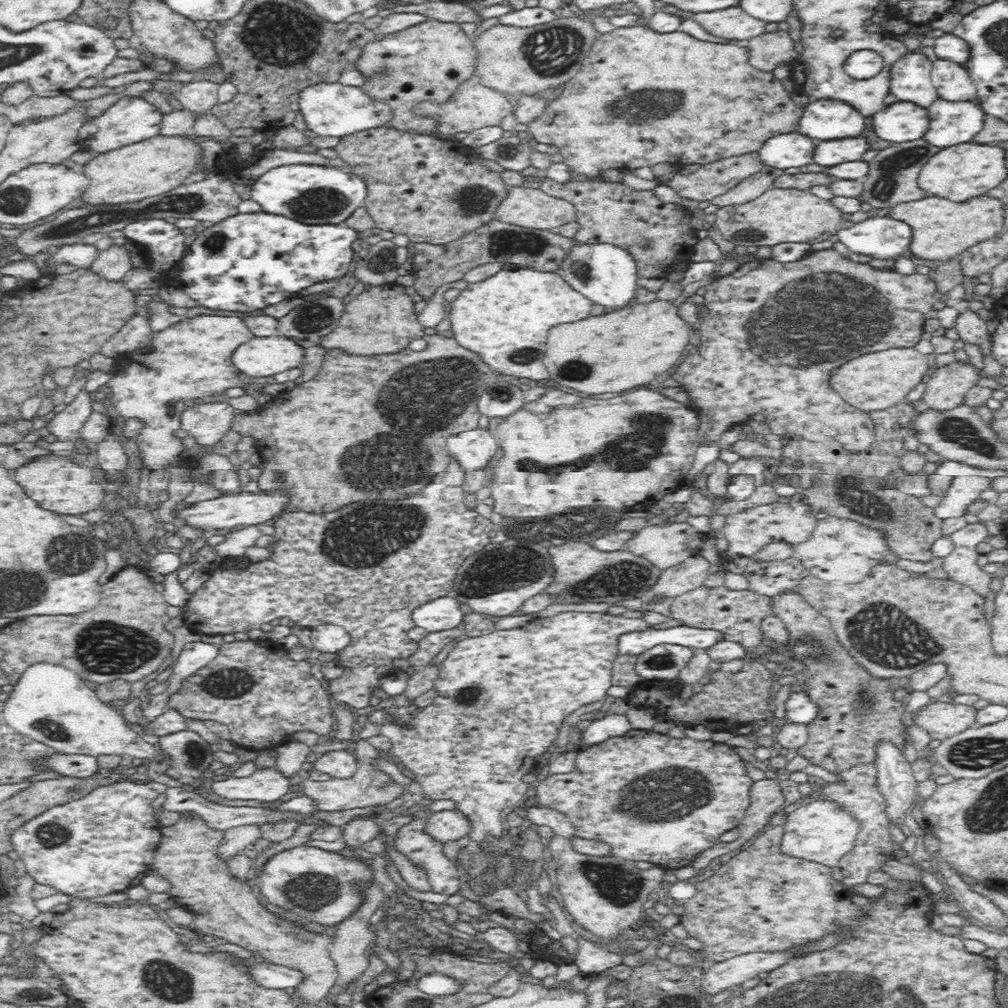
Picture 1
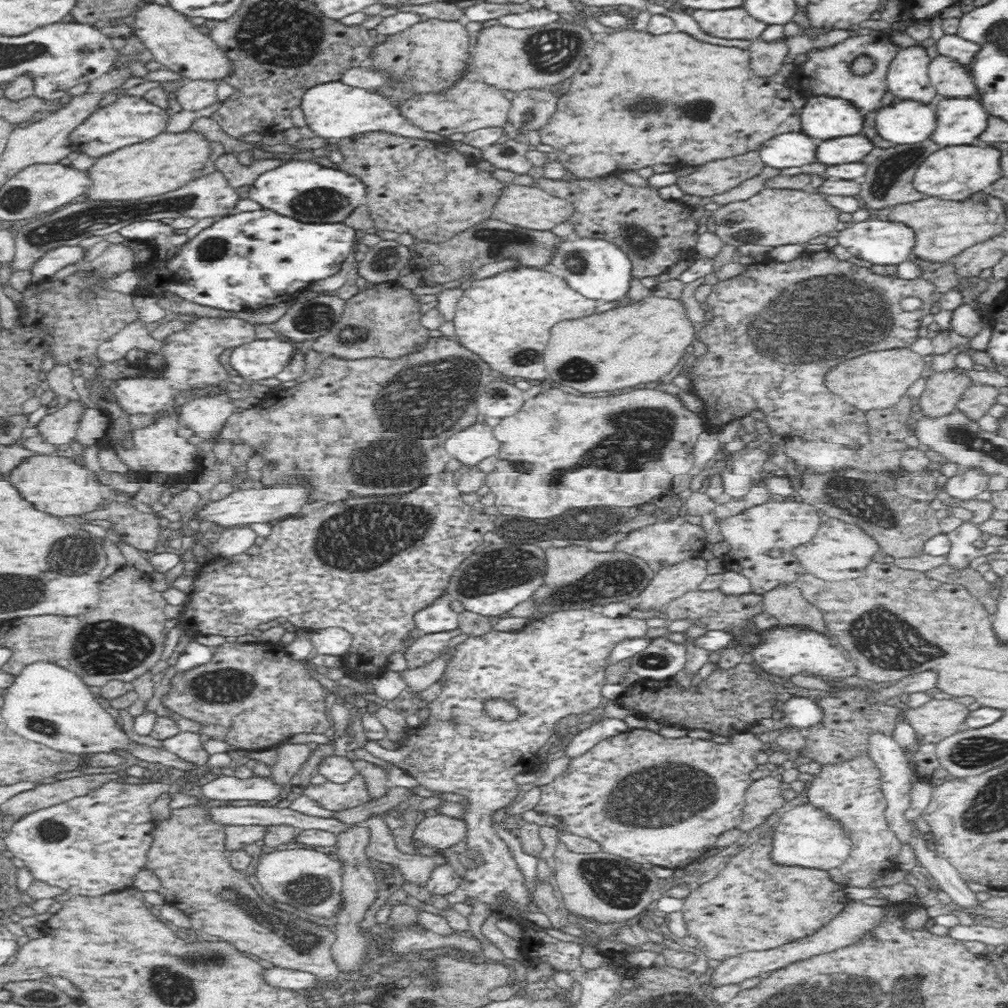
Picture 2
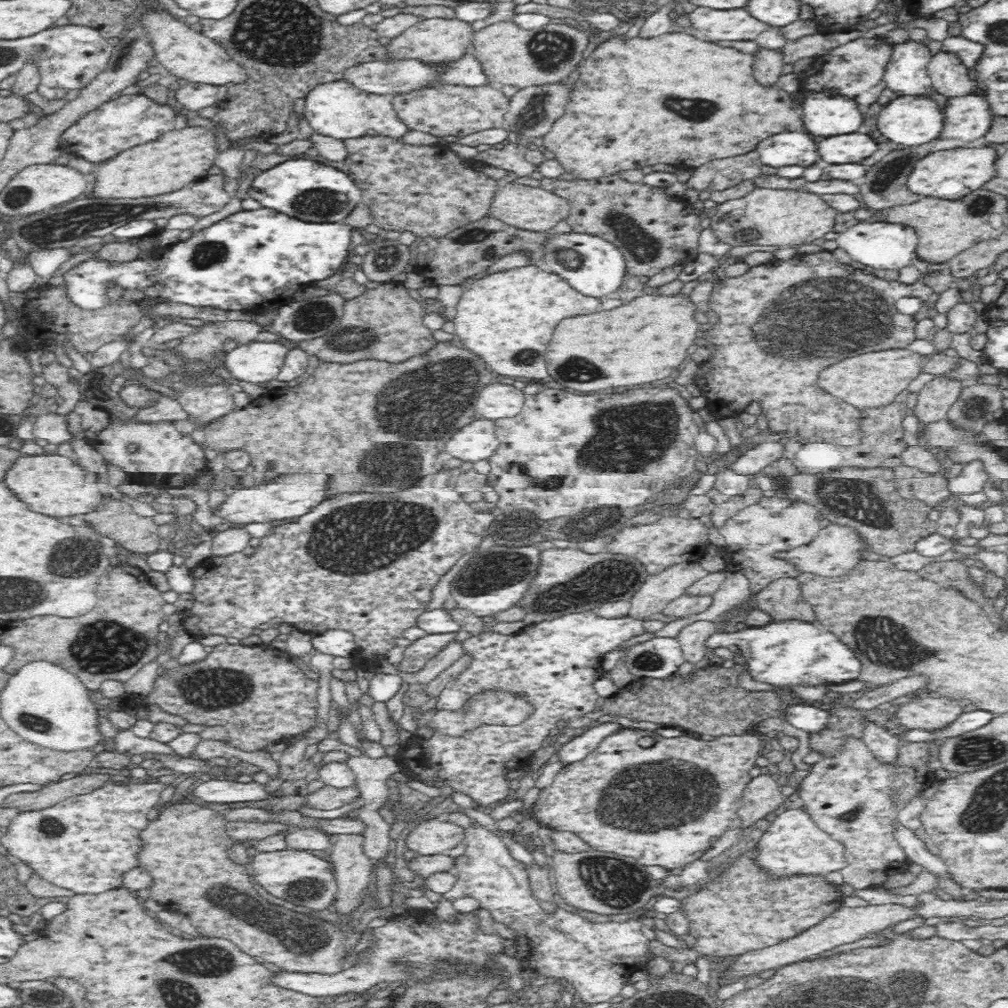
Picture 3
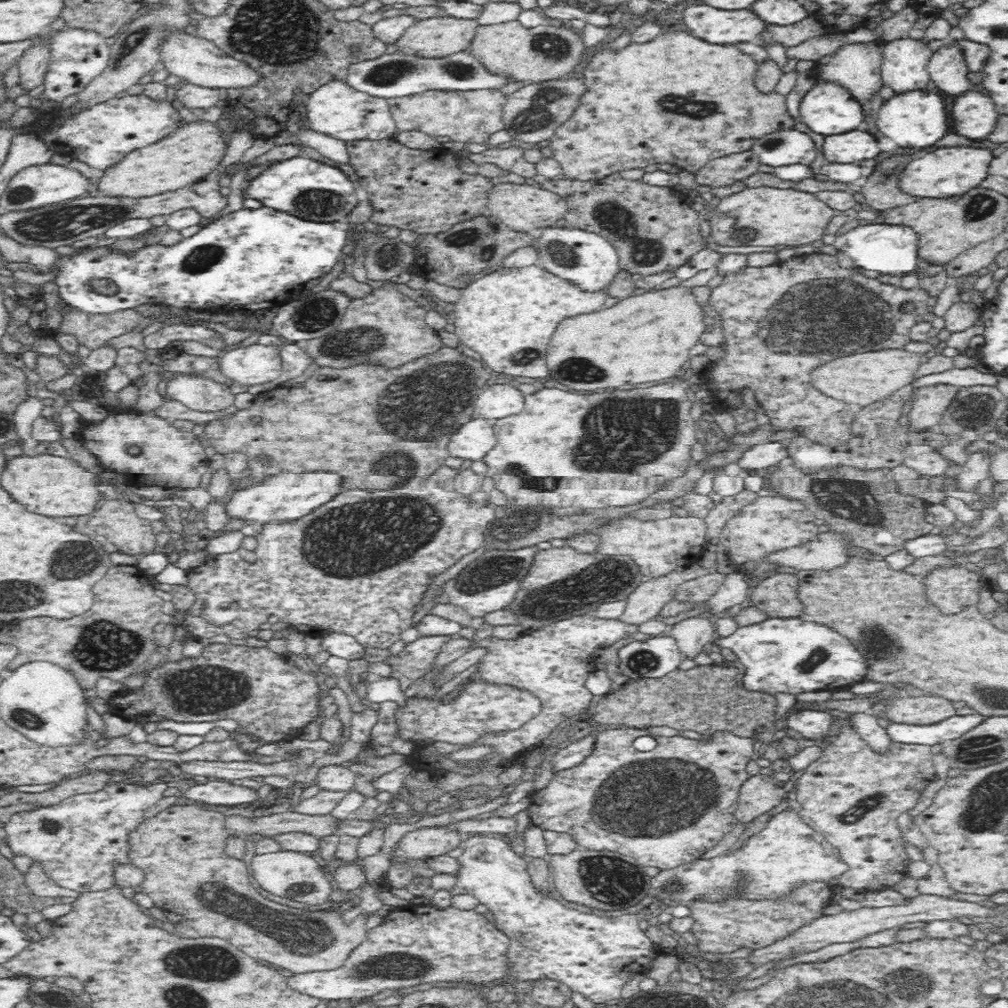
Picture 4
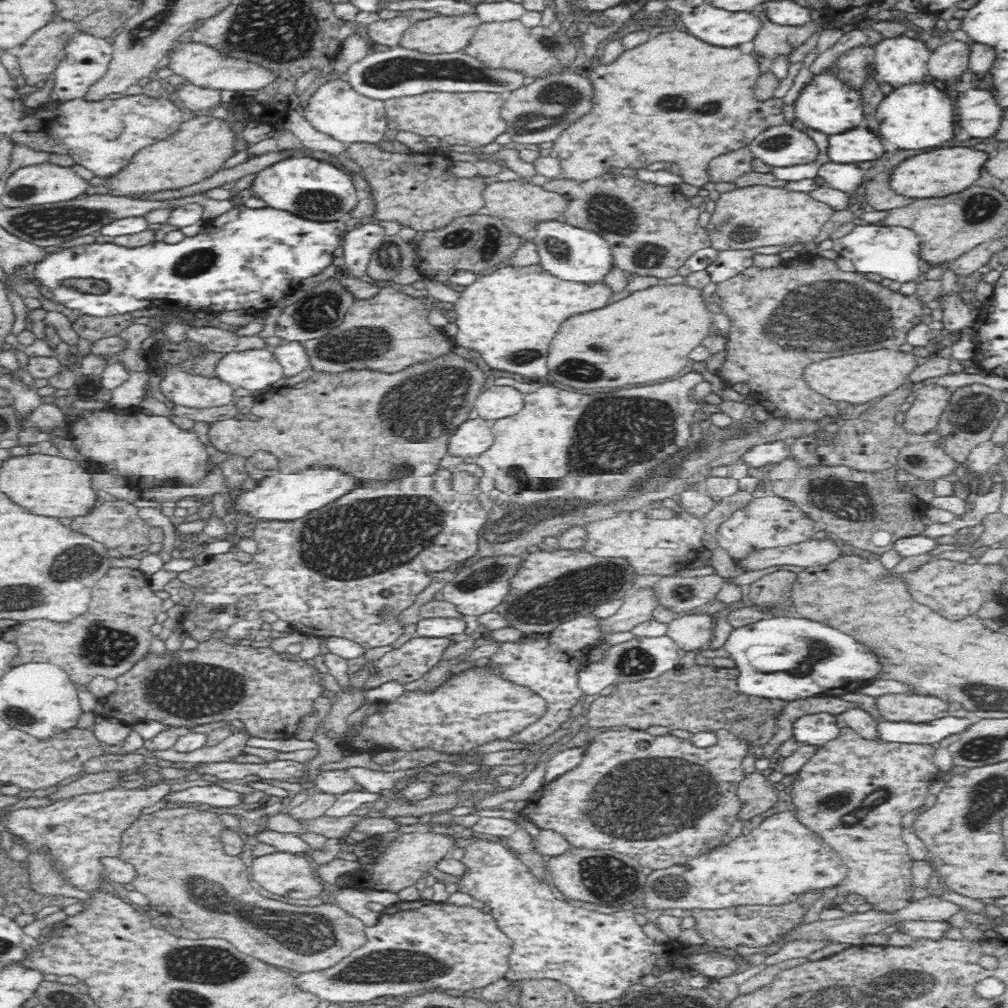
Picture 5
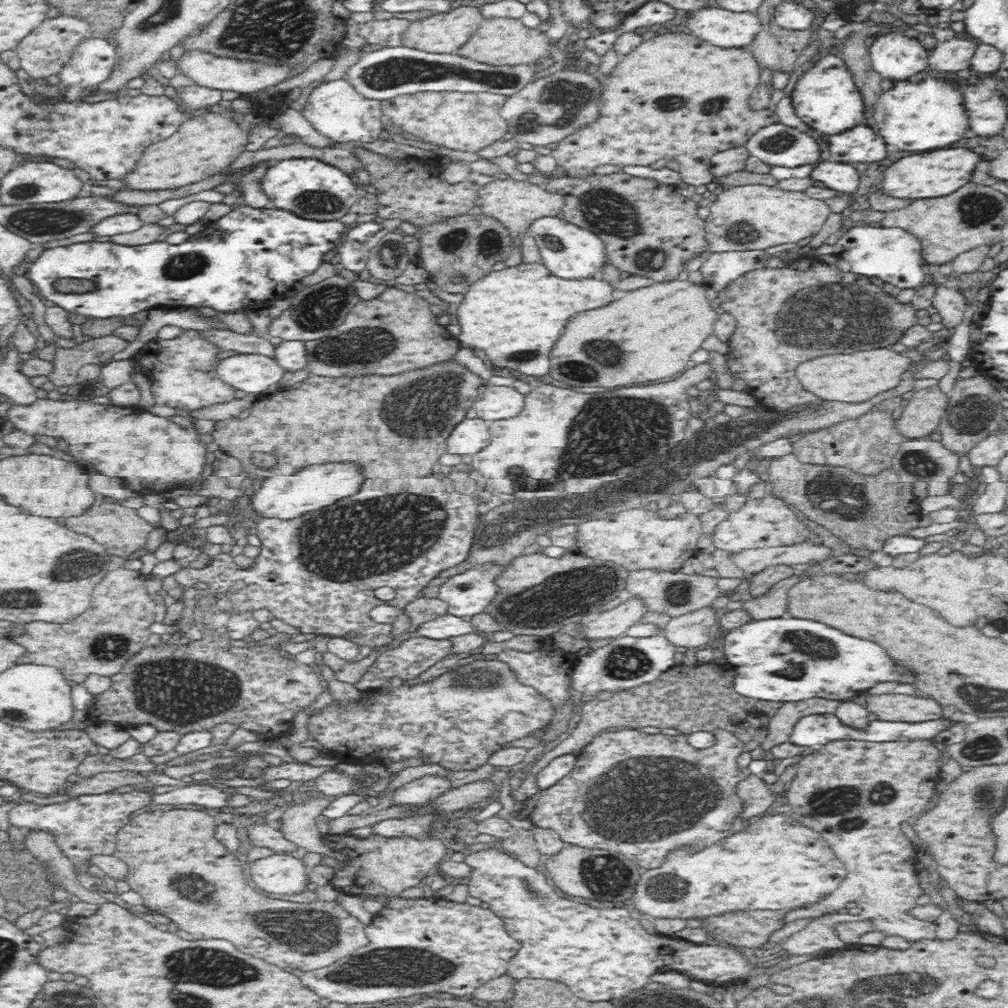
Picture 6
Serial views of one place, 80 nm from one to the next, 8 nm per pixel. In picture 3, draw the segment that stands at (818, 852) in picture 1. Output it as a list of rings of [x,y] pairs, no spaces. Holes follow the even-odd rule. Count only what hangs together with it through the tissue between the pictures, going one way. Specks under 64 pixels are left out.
[[[785,809],[771,818],[768,828],[761,834],[754,846],[754,864],[768,876],[770,882],[778,882],[792,876],[822,876],[846,868],[847,860],[843,856],[843,847],[839,842],[818,829],[800,809]]]

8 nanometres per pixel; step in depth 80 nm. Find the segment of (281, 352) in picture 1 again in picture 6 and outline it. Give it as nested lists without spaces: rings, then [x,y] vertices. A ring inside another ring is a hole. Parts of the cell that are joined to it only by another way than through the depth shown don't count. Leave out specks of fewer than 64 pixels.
[[[241,353],[224,358],[216,368],[216,375],[227,385],[258,397],[270,393],[284,372],[274,359]]]

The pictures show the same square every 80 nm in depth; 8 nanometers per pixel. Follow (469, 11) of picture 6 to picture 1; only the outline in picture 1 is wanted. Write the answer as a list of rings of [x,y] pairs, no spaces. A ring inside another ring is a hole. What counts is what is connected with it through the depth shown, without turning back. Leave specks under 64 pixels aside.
[[[429,19],[426,22],[405,28],[397,33],[387,34],[382,40],[374,40],[360,48],[361,54],[355,68],[360,70],[365,76],[369,76],[369,81],[362,87],[366,88],[366,93],[371,98],[379,100],[390,100],[392,115],[392,129],[402,132],[423,135],[436,136],[436,118],[424,118],[411,113],[411,108],[418,102],[424,103],[424,100],[430,100],[434,104],[450,103],[452,94],[475,74],[476,53],[472,37],[466,34],[458,23],[442,22]]]

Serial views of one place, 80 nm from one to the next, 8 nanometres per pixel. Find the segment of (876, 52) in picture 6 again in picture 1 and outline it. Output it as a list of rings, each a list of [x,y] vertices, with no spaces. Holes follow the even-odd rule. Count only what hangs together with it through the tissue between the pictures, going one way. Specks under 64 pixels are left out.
[[[921,51],[904,53],[890,68],[890,93],[898,100],[922,104],[924,108],[938,100],[932,85],[930,70],[932,62]]]

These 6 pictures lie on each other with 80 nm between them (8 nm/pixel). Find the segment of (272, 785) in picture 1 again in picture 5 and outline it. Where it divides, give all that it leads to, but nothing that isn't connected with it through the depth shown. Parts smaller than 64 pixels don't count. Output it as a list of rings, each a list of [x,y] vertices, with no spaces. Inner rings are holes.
[[[217,784],[194,786],[180,792],[169,792],[163,796],[166,802],[188,802],[188,804],[206,804],[212,806],[215,811],[226,806],[236,806],[240,801],[241,794],[236,791],[225,789]]]

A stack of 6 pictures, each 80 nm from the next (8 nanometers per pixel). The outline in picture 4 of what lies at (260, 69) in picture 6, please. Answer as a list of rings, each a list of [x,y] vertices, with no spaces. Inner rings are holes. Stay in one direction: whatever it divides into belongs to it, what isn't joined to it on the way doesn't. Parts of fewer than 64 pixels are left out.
[[[185,31],[169,35],[166,42],[162,44],[161,61],[168,74],[180,77],[184,83],[188,82],[208,89],[256,87],[258,82],[264,80],[264,74],[260,74],[246,62],[226,56],[226,53],[222,52],[213,42],[208,42],[204,38],[198,38]]]

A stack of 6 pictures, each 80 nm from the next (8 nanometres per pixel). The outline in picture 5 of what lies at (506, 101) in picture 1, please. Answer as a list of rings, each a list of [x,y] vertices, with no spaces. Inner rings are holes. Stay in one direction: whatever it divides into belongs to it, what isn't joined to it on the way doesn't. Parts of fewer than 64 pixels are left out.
[[[426,92],[384,101],[386,116],[400,130],[418,134],[422,138],[438,138],[449,146],[481,148],[494,143],[500,134],[510,132],[500,115],[505,96],[495,92]]]

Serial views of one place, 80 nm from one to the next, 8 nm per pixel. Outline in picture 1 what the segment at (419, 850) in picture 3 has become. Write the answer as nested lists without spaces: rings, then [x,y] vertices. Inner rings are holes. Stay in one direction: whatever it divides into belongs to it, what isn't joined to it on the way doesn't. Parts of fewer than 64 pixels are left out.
[[[438,811],[424,815],[423,833],[442,844],[456,842],[468,835],[470,821],[460,812]]]

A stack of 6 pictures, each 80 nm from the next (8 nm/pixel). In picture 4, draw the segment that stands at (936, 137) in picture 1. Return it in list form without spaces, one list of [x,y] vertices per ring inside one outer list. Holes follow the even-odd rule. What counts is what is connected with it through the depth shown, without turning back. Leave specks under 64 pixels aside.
[[[964,92],[954,100],[954,122],[966,138],[986,138],[994,132],[998,122],[994,100],[984,92]]]

